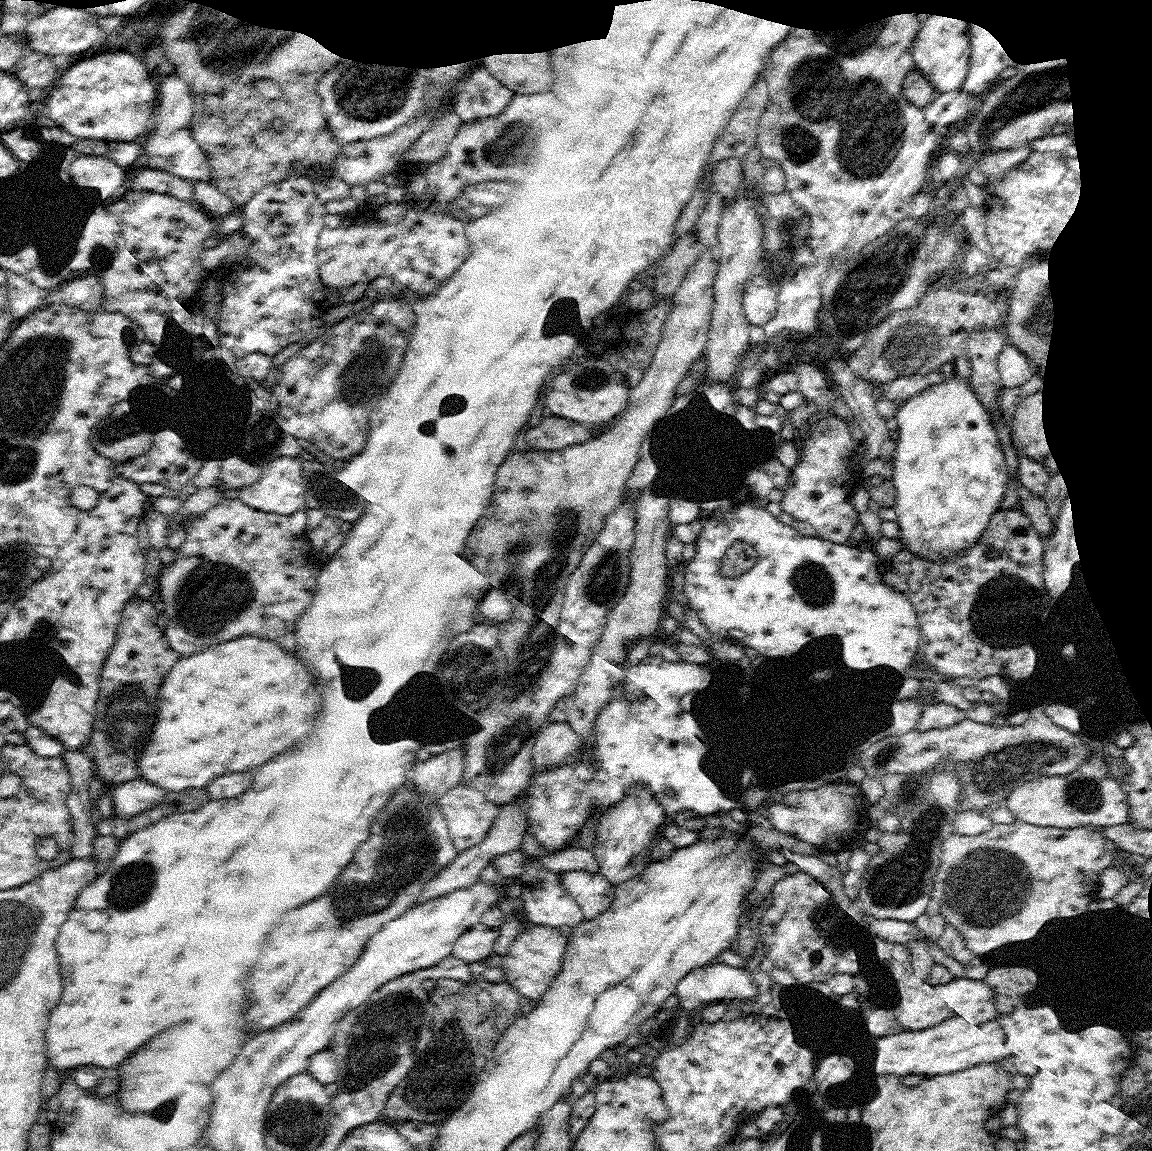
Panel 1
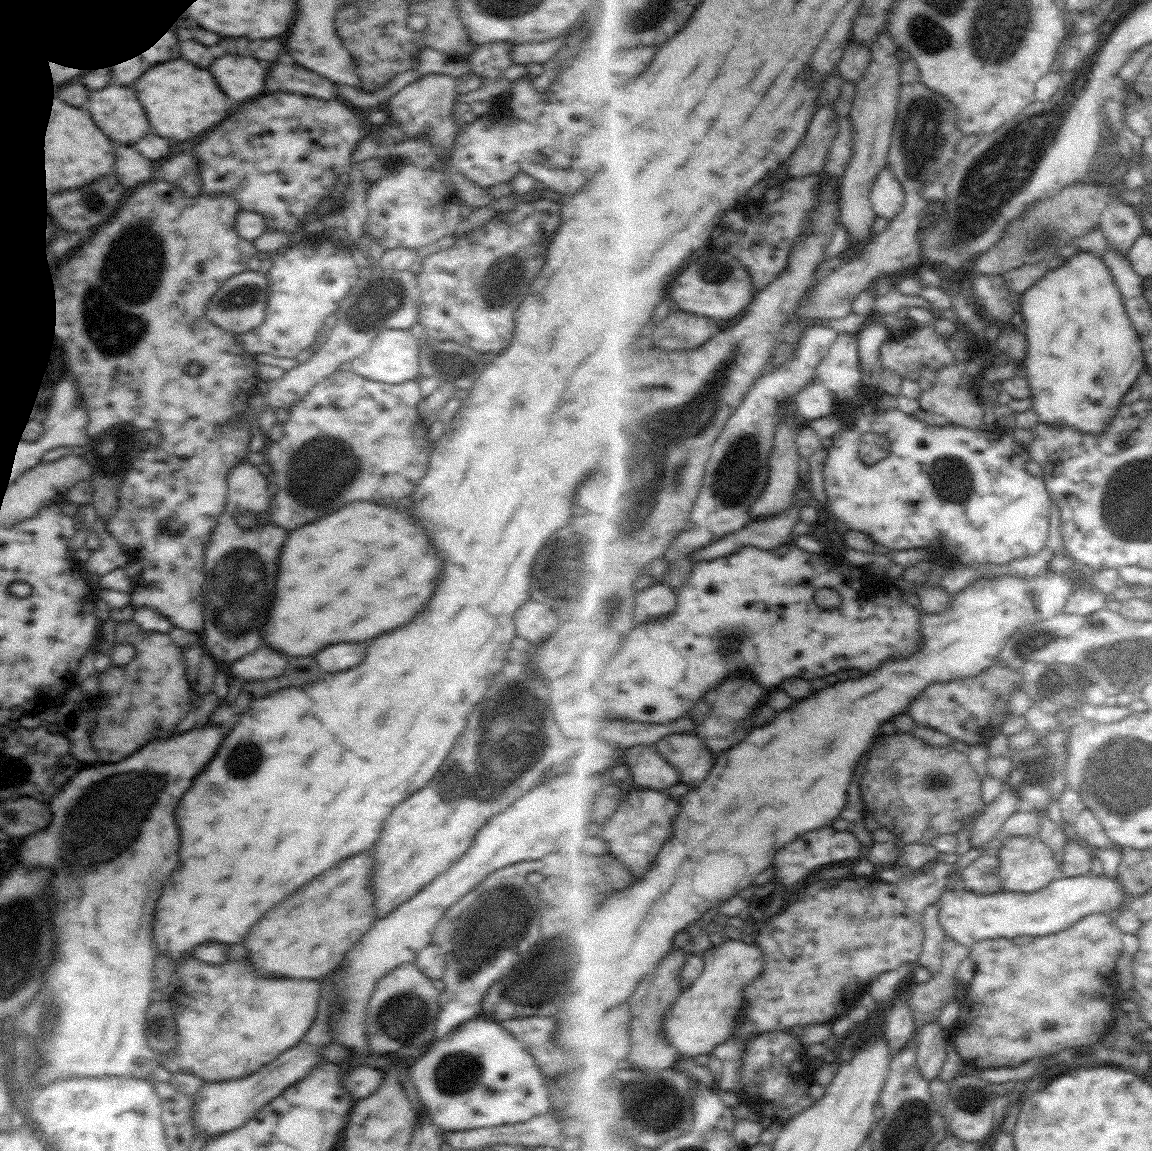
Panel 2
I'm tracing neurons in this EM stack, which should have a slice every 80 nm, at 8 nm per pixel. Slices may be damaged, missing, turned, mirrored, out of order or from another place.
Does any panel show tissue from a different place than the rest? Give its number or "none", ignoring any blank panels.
none

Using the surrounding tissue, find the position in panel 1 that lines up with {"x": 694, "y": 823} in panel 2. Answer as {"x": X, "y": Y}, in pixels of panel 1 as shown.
{"x": 591, "y": 958}

